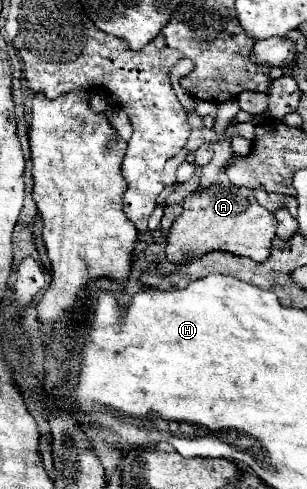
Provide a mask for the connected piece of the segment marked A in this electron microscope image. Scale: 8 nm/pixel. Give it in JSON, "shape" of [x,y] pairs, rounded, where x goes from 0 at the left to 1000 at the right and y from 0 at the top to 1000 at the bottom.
{"shape":[[[691,376],[691,384],[645,384],[612,397],[593,421],[599,434],[547,474],[541,528],[560,540],[606,540],[697,511],[801,524],[827,536],[860,536],[879,524],[879,495],[899,483],[899,446],[834,413],[827,389],[756,376]]]}

